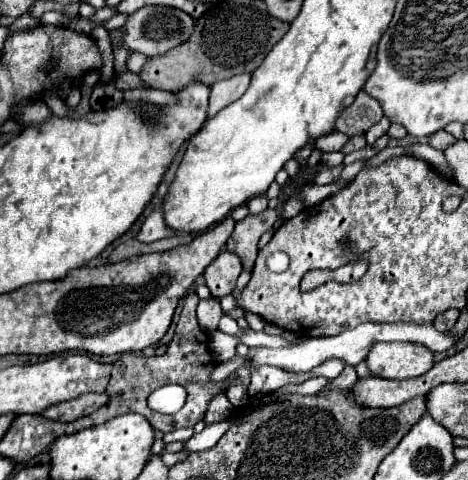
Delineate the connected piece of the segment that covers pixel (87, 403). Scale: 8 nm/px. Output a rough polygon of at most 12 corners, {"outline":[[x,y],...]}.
{"outline":[[86,393],[48,407],[52,421],[76,421],[110,401],[108,393]]}

